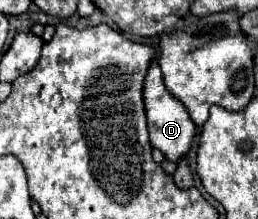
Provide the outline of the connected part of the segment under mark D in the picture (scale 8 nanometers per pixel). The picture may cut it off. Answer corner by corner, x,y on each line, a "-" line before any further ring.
152,62
152,66
148,68
146,80
144,80
144,104
146,104
146,116
148,116
148,130
150,130
150,142
154,148
158,148
166,160
178,162
180,158
186,156
186,152
190,150
194,136
196,136
196,124
192,122
186,106
174,98
164,82
162,82
162,72
160,66
156,62

